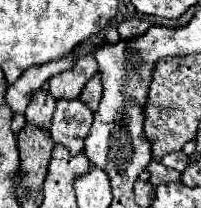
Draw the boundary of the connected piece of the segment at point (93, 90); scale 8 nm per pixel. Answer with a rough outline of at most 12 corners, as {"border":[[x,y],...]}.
{"border":[[94,76],[84,86],[78,100],[96,112],[102,98],[100,76]]}

